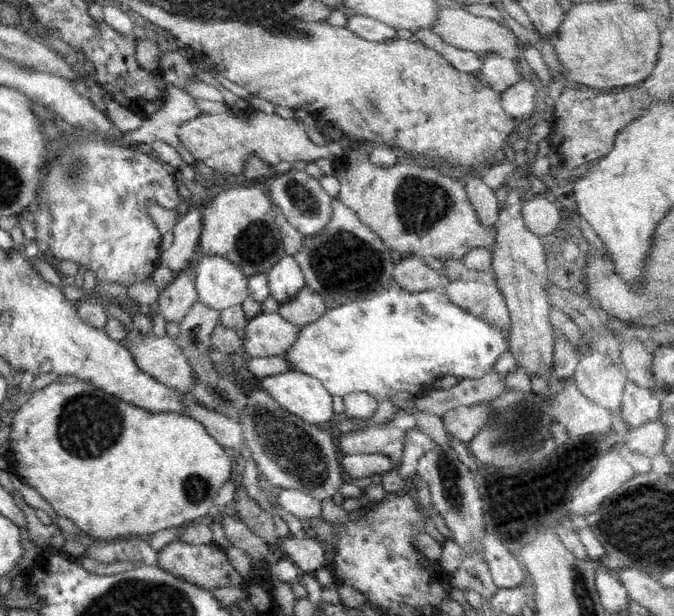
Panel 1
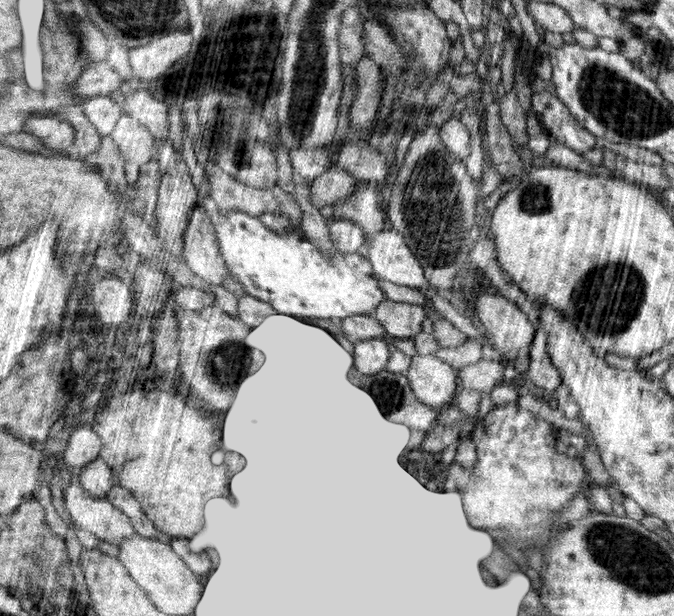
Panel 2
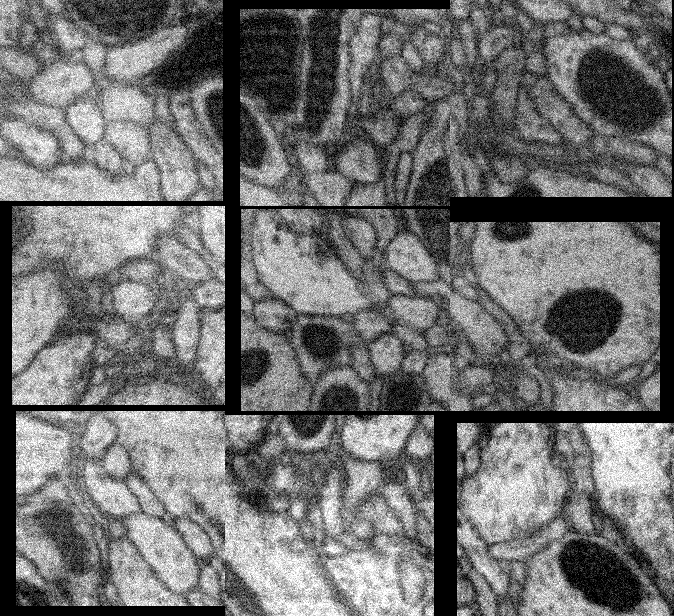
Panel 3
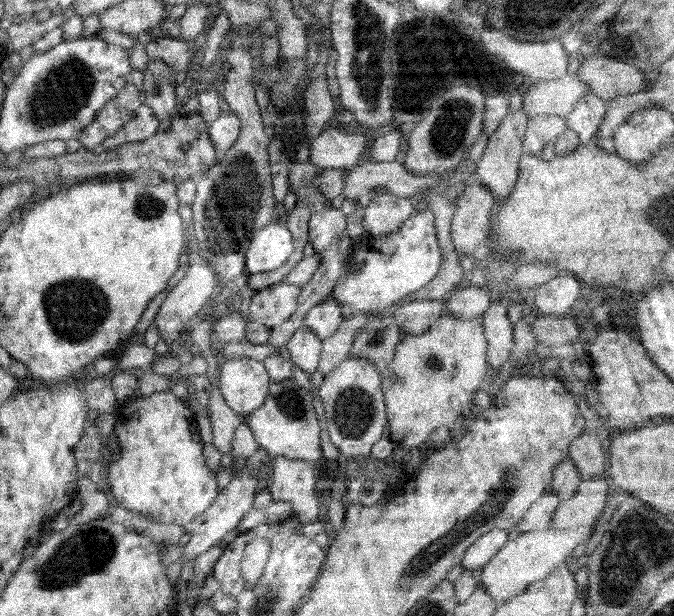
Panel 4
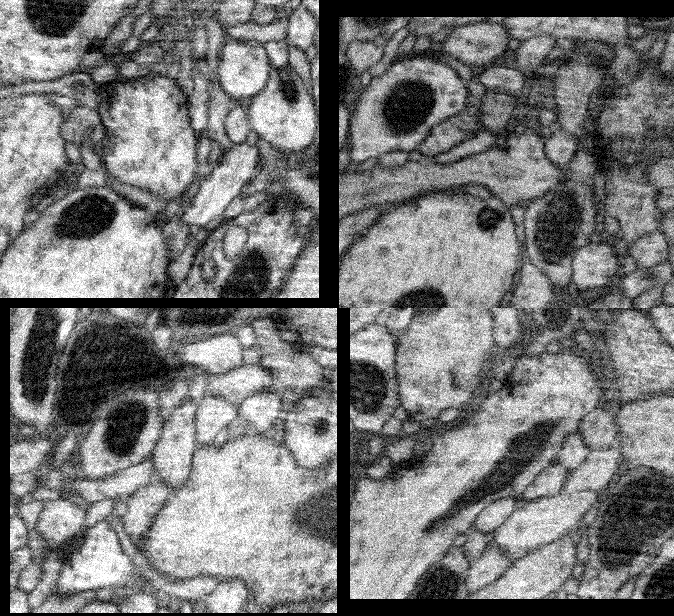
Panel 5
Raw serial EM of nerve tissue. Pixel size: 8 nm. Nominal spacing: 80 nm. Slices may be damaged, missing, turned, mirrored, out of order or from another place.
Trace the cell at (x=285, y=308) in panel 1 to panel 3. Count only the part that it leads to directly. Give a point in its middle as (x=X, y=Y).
(x=370, y=325)

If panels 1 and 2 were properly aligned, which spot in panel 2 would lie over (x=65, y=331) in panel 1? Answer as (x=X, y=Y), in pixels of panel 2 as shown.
(x=593, y=398)

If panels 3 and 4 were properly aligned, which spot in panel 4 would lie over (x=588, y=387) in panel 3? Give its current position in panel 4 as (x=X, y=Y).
(x=66, y=380)

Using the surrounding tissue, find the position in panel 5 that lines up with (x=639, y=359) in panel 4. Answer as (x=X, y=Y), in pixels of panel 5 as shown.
(x=647, y=337)

